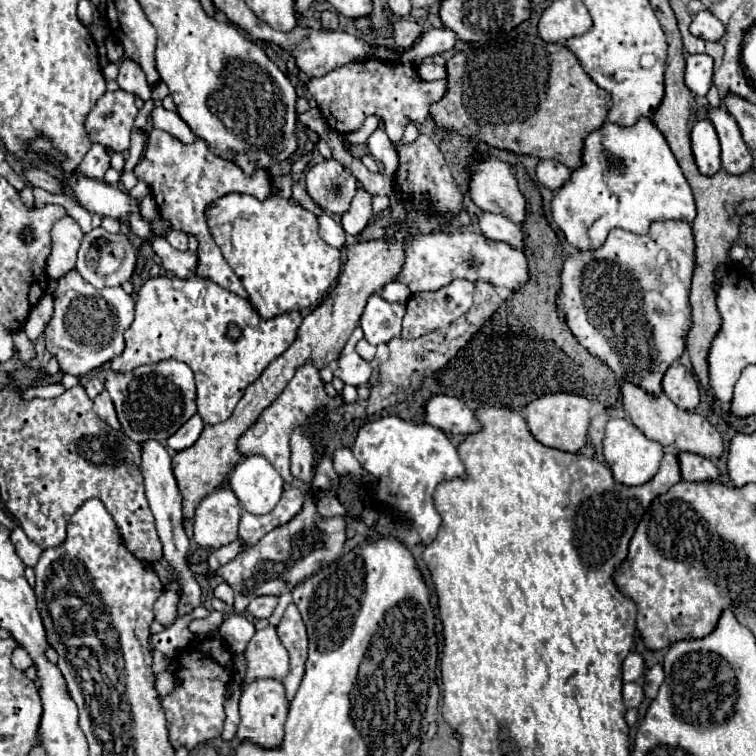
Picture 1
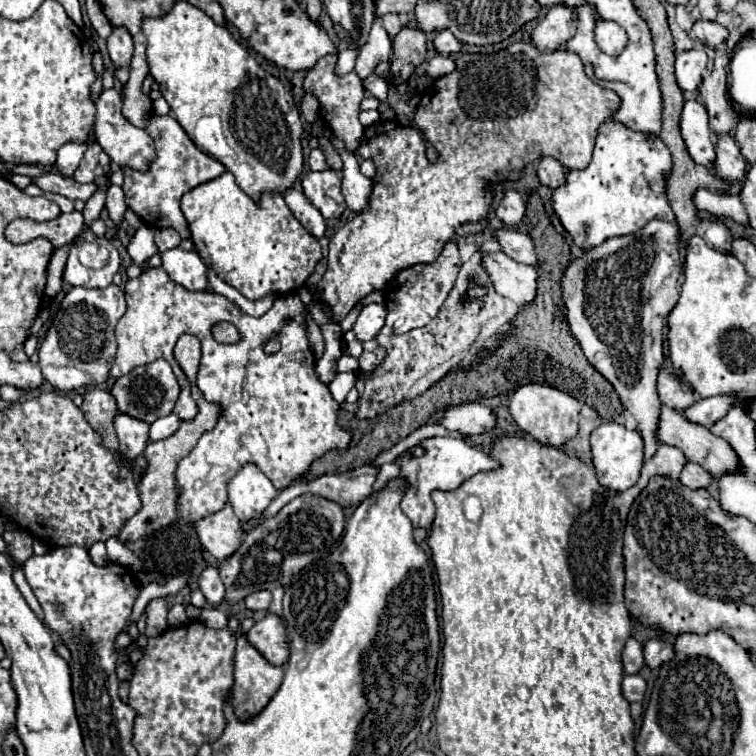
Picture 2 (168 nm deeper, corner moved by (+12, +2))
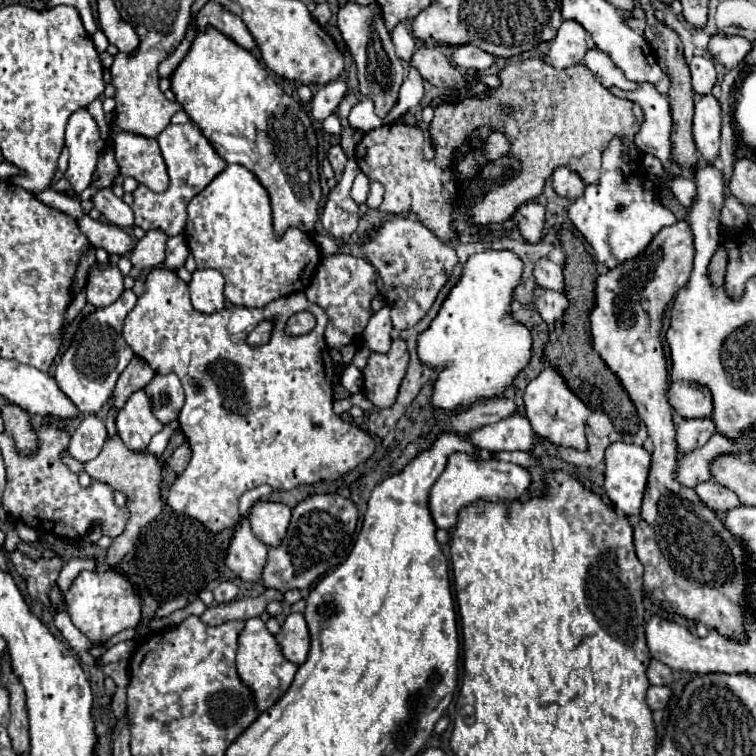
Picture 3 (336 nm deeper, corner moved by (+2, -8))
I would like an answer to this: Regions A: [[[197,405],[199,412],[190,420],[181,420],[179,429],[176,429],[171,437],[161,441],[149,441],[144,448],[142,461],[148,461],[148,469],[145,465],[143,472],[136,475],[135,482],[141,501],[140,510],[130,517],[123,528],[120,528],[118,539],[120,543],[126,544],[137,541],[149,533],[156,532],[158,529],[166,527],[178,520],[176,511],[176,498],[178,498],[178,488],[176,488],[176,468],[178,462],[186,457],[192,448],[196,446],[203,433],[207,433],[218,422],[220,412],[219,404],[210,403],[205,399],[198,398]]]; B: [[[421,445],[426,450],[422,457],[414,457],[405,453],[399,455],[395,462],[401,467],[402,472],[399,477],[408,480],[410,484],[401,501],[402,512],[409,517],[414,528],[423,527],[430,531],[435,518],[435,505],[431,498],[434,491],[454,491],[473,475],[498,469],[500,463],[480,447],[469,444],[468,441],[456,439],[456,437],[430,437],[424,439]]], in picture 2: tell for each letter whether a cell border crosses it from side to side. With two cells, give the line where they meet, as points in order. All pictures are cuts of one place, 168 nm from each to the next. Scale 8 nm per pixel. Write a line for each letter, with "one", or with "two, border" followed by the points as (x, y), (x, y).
A: one
B: one

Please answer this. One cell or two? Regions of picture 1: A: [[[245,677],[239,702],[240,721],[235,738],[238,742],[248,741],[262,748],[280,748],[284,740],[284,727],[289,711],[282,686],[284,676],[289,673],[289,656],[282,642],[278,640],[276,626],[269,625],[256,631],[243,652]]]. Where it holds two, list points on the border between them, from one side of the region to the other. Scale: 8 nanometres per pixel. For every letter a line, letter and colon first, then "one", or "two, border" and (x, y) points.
A: two, border (281, 681), (274, 678), (258, 678), (243, 687)

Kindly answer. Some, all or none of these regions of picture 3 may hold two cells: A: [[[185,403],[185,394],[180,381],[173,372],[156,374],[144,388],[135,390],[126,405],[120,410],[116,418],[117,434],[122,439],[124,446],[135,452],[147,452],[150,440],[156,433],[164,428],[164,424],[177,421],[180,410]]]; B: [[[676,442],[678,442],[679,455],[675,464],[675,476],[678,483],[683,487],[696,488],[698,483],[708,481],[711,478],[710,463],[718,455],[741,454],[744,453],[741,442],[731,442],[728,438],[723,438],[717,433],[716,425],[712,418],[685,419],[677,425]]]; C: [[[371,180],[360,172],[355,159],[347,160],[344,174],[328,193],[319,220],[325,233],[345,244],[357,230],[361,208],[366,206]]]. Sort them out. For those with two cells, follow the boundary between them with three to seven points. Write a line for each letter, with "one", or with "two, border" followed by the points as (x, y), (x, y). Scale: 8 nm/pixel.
A: two, border (144, 388), (146, 397), (150, 401), (151, 412), (163, 424)
B: two, border (716, 433), (703, 445), (679, 454)
C: two, border (359, 171), (352, 181), (349, 195), (361, 207)

